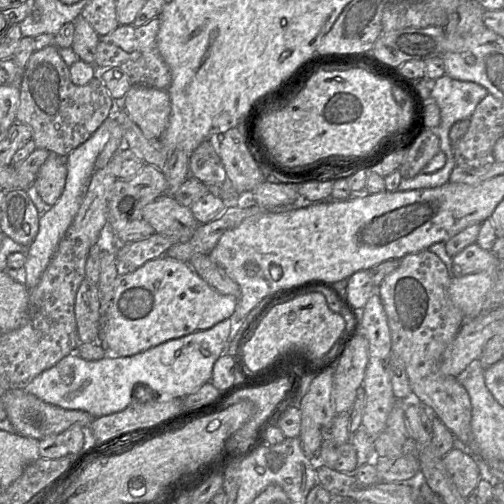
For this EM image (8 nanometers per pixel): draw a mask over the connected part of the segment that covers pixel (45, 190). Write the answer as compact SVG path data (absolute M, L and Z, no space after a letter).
M50 153L39 168L33 185L42 200L53 206L61 197L67 177L65 157Z

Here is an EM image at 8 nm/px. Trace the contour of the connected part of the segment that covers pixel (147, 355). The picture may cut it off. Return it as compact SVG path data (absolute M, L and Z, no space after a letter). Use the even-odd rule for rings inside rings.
M225 319L210 329L196 331L189 335L171 339L155 347L149 348L131 356L115 356L106 354L99 360L86 360L76 352L62 358L54 366L44 370L28 383L21 385L24 390L42 401L70 410L82 410L93 417L100 417L121 411L134 402L136 396L148 390L153 390L157 397L184 398L194 393L202 385L209 382L216 360L227 353L227 340L232 326L232 319Z

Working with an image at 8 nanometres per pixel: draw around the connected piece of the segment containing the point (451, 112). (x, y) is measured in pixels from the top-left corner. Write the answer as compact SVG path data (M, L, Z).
M447 75L435 80L430 101L434 101L440 109L441 121L436 129L436 133L440 139L440 150L444 152L447 159L449 159L449 157L454 157L452 143L449 138L449 132L452 125L461 120L470 120L477 105L488 95L488 93L488 90L479 84L470 81L456 80Z

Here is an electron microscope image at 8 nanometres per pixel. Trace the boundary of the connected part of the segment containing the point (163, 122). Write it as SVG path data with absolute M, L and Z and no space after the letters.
M131 85L117 105L127 112L130 119L149 139L158 140L168 126L171 102L166 90Z

